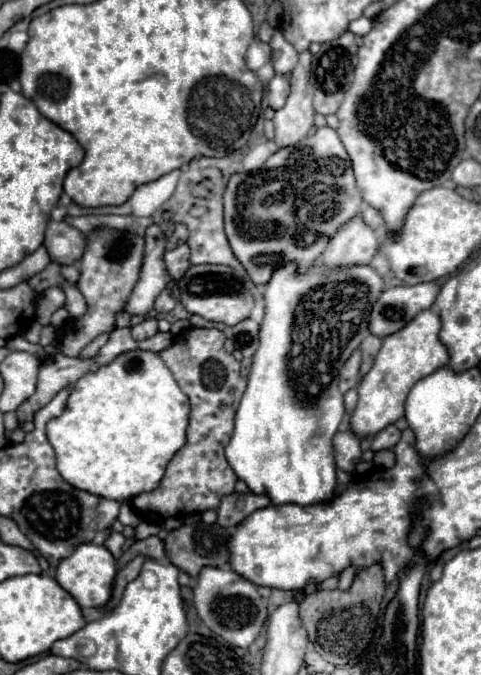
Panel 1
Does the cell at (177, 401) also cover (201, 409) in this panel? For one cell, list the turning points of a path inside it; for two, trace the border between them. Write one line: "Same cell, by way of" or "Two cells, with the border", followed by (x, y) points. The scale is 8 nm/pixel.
Two cells, with the border (161, 480), (172, 457), (186, 444), (191, 407), (189, 397), (180, 389), (172, 372), (166, 367), (159, 354)

